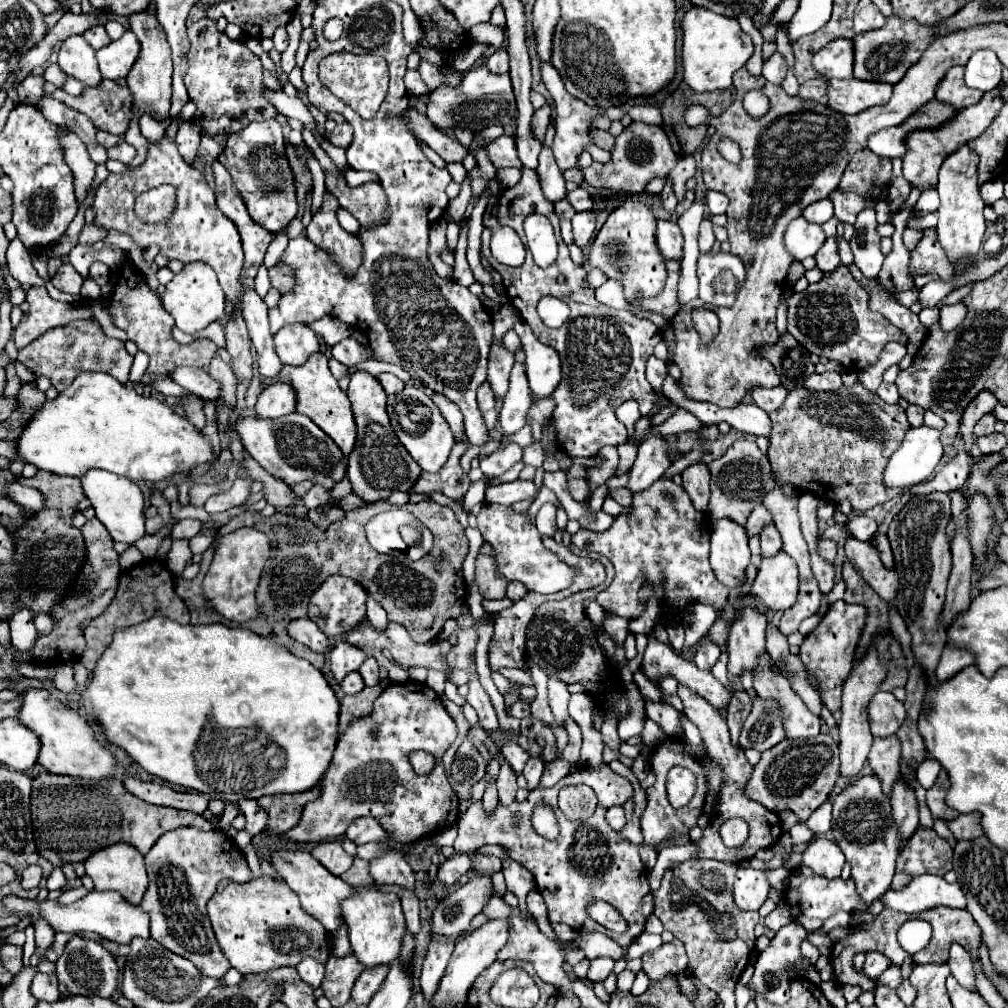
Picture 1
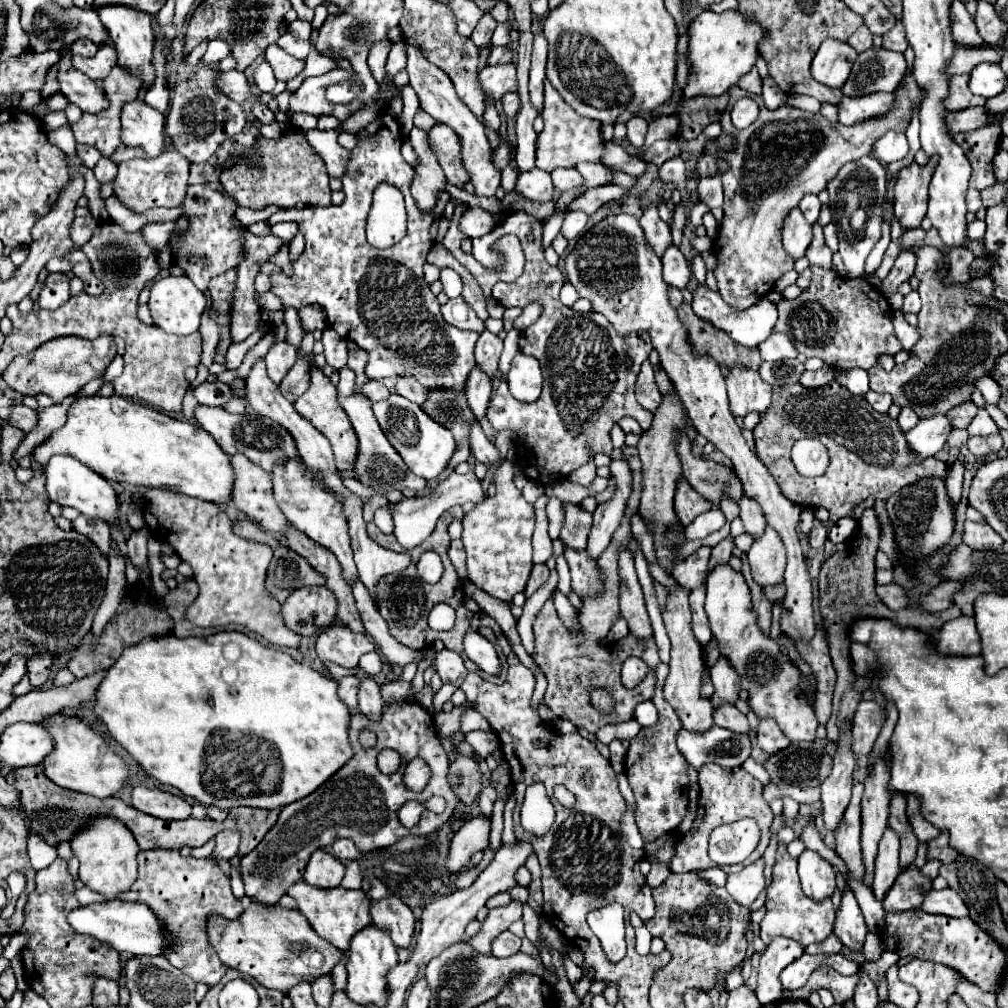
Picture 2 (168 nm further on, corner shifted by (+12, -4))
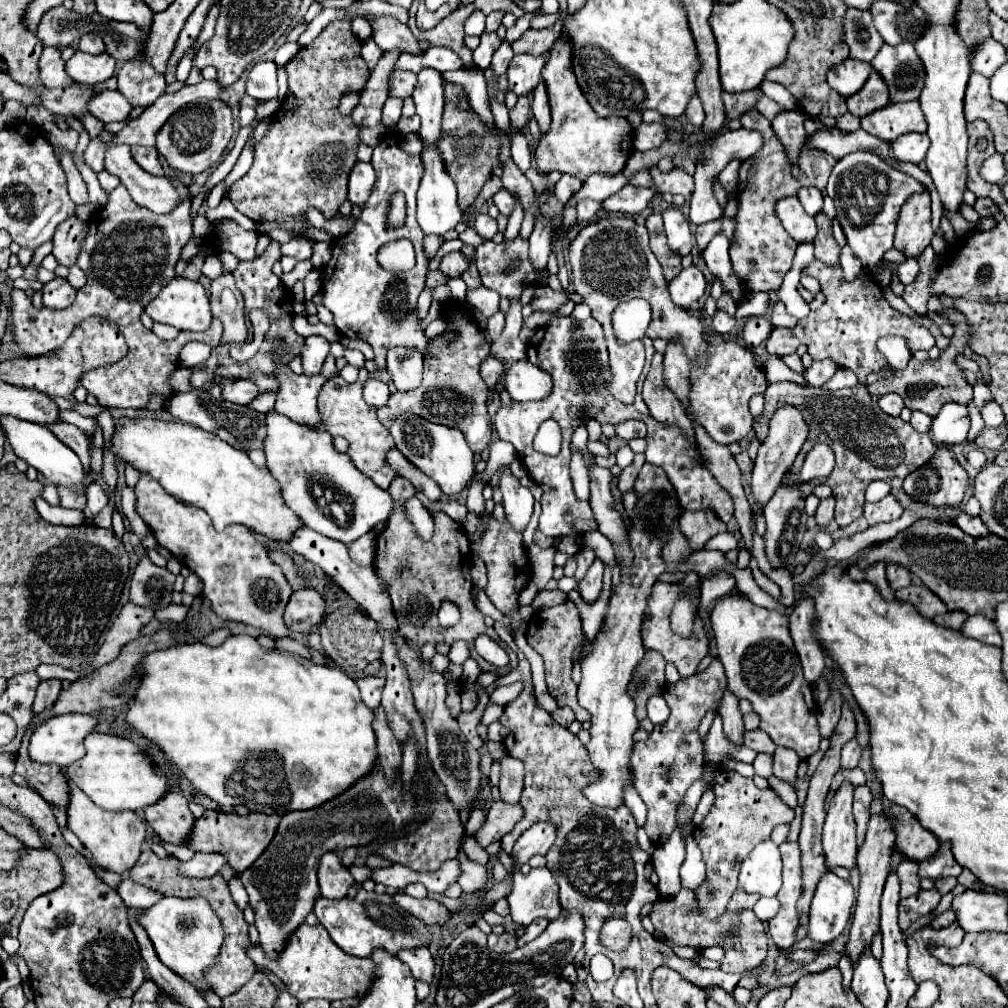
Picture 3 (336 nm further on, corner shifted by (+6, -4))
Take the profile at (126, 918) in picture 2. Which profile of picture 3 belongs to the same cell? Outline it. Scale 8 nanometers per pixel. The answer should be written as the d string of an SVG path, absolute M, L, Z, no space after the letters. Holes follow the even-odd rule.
M166 896L144 912L142 926L146 928L150 940L154 942L158 958L172 972L176 972L180 978L190 982L196 990L202 990L202 992L212 990L212 986L204 980L204 974L208 968L216 964L216 956L220 954L220 948L224 942L224 930L222 930L220 918L210 908L208 900L200 896L196 898Z

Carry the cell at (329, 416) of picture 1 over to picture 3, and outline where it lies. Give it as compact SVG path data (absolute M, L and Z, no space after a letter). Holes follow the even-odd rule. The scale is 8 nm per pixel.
M366 368L360 369L358 380L354 384L348 384L342 376L330 378L318 394L318 410L322 414L324 430L330 432L332 436L344 436L348 440L348 444L350 444L348 456L352 458L354 466L362 474L366 474L378 488L388 490L390 482L398 476L396 470L386 464L386 454L394 446L394 440L392 440L390 432L376 420L376 408L366 404L362 398L362 386L364 386L366 378L368 378Z

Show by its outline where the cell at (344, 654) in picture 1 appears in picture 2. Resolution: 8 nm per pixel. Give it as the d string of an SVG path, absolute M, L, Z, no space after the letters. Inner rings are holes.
M332 626L320 632L316 652L322 662L336 662L344 668L358 666L362 654L372 652L374 644L364 634L354 634L346 626Z

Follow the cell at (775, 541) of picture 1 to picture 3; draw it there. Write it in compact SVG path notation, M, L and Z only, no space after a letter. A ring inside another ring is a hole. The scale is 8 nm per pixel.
M780 406L770 422L770 430L766 440L760 444L758 448L758 456L754 460L754 470L752 470L752 500L756 500L756 508L762 508L772 494L776 492L776 488L782 482L784 472L790 470L794 458L798 456L800 448L804 446L804 442L808 440L808 424L802 416L802 412L798 408L792 406Z

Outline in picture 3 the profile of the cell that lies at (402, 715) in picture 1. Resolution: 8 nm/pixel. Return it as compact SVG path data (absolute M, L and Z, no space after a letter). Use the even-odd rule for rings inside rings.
M376 764L372 774L334 800L312 810L288 812L282 816L276 836L264 856L240 874L250 896L250 906L256 914L260 946L268 958L276 960L276 956L284 950L284 944L288 944L288 936L292 936L292 932L300 928L312 912L314 902L320 896L316 870L322 854L348 846L366 846L392 836L406 828L406 824L414 818L414 808L414 796L402 790L402 782L396 780L396 784L388 784Z

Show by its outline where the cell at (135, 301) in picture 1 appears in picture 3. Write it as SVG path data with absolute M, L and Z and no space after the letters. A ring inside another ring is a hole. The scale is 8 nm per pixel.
M170 178L170 182L186 196L184 202L170 214L154 214L148 208L138 206L122 184L110 192L108 204L100 210L100 216L94 214L90 218L88 234L78 254L78 266L86 272L88 282L78 290L76 300L66 310L50 310L46 306L36 310L32 300L22 290L12 292L12 326L16 342L26 356L46 356L56 352L72 330L92 314L110 318L118 324L126 338L128 354L116 366L98 368L80 378L80 386L96 396L102 406L142 408L152 392L158 392L164 400L168 400L174 394L168 380L178 368L178 354L182 346L190 340L198 340L216 348L222 338L224 328L216 318L206 332L180 332L180 336L170 342L160 340L140 322L142 306L152 302L164 284L176 276L174 268L180 258L180 250L192 238L190 192L178 178Z

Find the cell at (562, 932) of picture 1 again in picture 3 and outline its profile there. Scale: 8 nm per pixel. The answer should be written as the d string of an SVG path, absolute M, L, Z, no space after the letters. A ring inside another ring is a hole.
M546 866L532 868L528 876L516 872L508 904L510 918L516 924L532 924L540 916L548 916L550 920L556 918L562 908L558 902L558 884L552 872Z

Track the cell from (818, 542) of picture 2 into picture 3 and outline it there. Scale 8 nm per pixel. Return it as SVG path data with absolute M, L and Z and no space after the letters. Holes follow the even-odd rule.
M834 496L820 500L818 510L816 510L816 514L814 514L814 516L816 516L816 524L818 524L818 526L826 526L826 524L834 518L834 504L836 504Z

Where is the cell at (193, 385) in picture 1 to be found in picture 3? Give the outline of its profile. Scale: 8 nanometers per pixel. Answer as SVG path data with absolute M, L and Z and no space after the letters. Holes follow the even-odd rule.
M234 380L222 386L224 400L234 404L250 404L258 396L258 386L250 380Z

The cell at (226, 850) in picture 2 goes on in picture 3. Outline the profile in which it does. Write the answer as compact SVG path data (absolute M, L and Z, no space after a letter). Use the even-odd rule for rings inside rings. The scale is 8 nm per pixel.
M196 852L192 860L180 862L178 872L180 872L180 876L188 876L188 878L212 878L224 866L226 866L226 858L222 854Z

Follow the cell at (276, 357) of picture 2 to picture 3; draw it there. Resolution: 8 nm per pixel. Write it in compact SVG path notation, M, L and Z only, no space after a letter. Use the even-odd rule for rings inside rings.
M288 366L276 368L276 376L280 380L278 398L274 410L278 414L288 416L290 420L308 426L322 428L320 412L316 408L316 396L327 379L322 374L316 376L298 376Z

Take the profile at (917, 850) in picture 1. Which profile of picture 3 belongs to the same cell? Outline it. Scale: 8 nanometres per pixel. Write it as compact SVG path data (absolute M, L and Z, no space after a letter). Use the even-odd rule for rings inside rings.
M934 890L930 892L918 892L912 898L900 900L900 926L910 926L916 918L930 914L938 902L940 902L940 894Z

